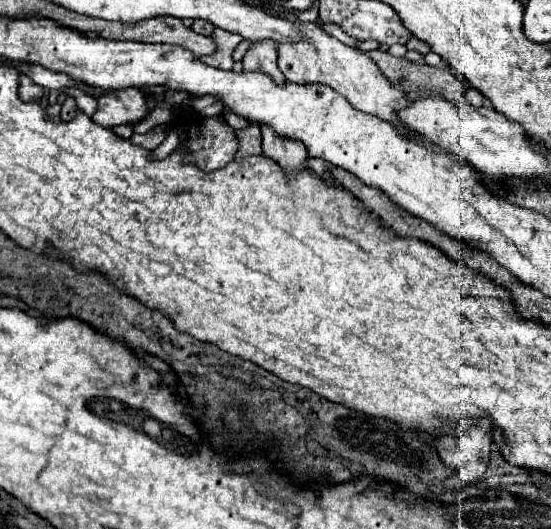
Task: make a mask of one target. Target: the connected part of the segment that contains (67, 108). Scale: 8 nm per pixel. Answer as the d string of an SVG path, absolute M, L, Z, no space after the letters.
M67 98L67 102L63 104L63 108L61 108L61 120L63 122L69 122L69 120L73 120L75 118L75 114L79 112L79 108L77 108L77 102L73 100L73 98Z

